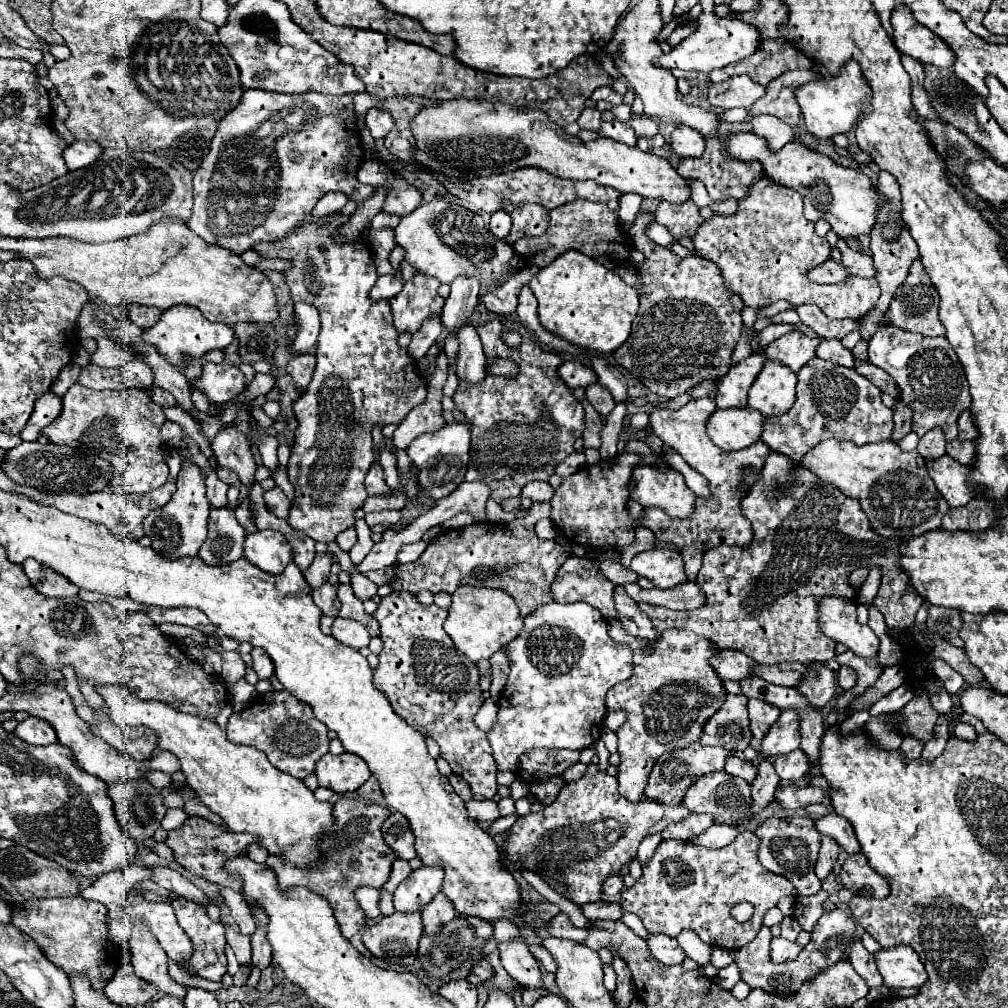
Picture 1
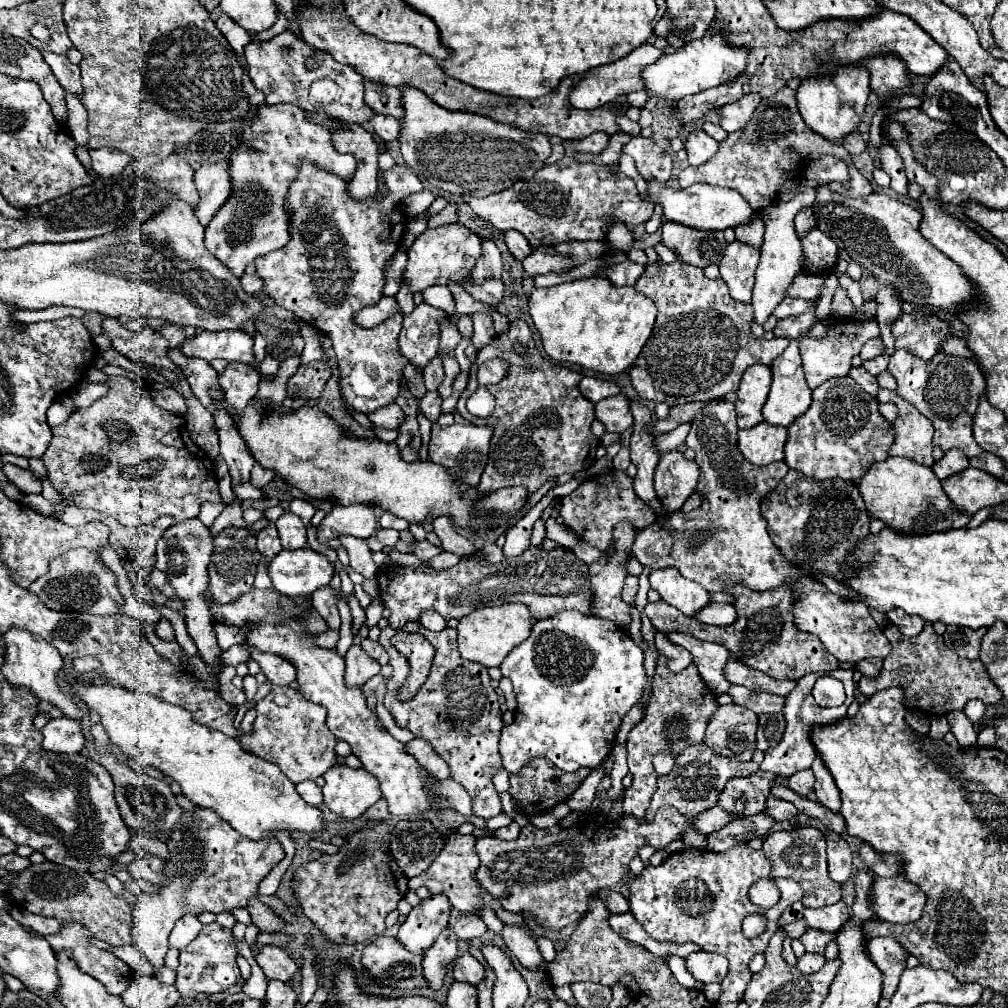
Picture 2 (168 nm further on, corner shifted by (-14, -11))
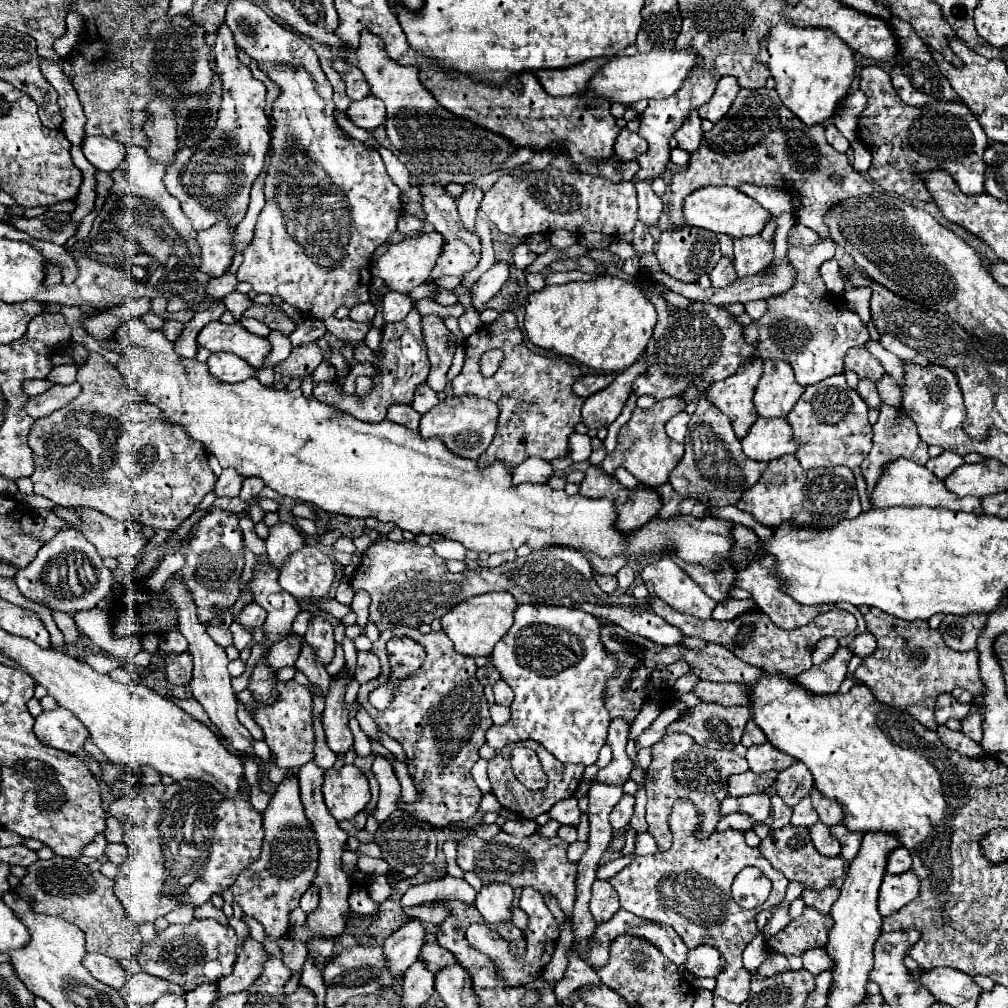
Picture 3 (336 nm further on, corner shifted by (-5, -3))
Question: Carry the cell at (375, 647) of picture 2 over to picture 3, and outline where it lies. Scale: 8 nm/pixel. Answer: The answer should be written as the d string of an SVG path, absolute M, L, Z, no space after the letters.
M359 651L357 657L357 669L355 669L355 681L367 683L371 679L377 679L381 673L379 659L371 651Z

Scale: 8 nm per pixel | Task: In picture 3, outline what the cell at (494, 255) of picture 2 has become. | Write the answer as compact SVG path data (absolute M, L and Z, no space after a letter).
M473 187L473 189L465 189L457 201L459 217L461 217L463 225L467 225L467 229L473 233L475 233L475 217L477 217L481 199L483 199L483 191L479 187Z

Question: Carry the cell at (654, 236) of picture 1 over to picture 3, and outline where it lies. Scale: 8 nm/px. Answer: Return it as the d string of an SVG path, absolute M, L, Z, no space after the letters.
M623 241L614 242L609 246L610 251L622 260L628 258L633 258L635 256L635 251L630 243Z

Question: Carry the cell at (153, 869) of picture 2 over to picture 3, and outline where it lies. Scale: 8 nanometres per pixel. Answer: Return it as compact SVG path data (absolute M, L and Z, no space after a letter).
M107 843L105 855L111 863L123 865L123 861L127 861L127 857L129 857L129 851L127 851L127 845L123 845L123 843Z

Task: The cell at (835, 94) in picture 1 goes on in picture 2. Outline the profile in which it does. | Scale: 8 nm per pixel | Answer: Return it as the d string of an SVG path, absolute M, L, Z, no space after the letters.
M844 65L838 67L832 75L804 79L796 89L798 111L806 125L820 133L828 141L842 141L848 133L856 131L860 125L866 101L870 95L870 73L864 65Z

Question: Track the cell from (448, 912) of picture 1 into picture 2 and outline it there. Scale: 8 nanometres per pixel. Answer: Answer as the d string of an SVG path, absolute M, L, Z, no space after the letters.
M444 929L440 933L440 937L428 947L428 951L424 953L424 977L428 979L432 989L440 989L442 987L442 979L446 975L448 965L456 959L458 955L458 937L452 929Z

